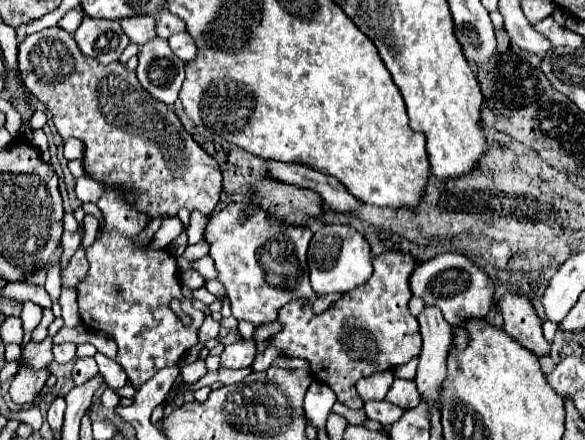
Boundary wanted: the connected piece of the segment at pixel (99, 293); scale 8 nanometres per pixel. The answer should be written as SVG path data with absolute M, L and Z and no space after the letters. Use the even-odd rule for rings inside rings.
M106 186L102 198L96 202L96 206L102 212L102 226L98 228L96 240L90 248L86 248L86 258L90 262L90 270L86 280L78 286L78 306L84 326L90 330L100 330L114 338L118 344L118 356L116 362L126 370L128 380L134 388L140 388L146 384L158 370L166 366L176 366L180 358L198 344L198 328L204 322L204 312L196 310L190 300L184 300L182 286L180 286L180 270L176 258L166 248L152 248L150 242L144 246L138 246L134 238L148 228L152 218L146 212L140 212L136 204L132 204L128 192L124 188L112 188ZM178 298L182 300L182 312L186 312L192 318L190 326L184 326L182 320L170 310L170 300Z

